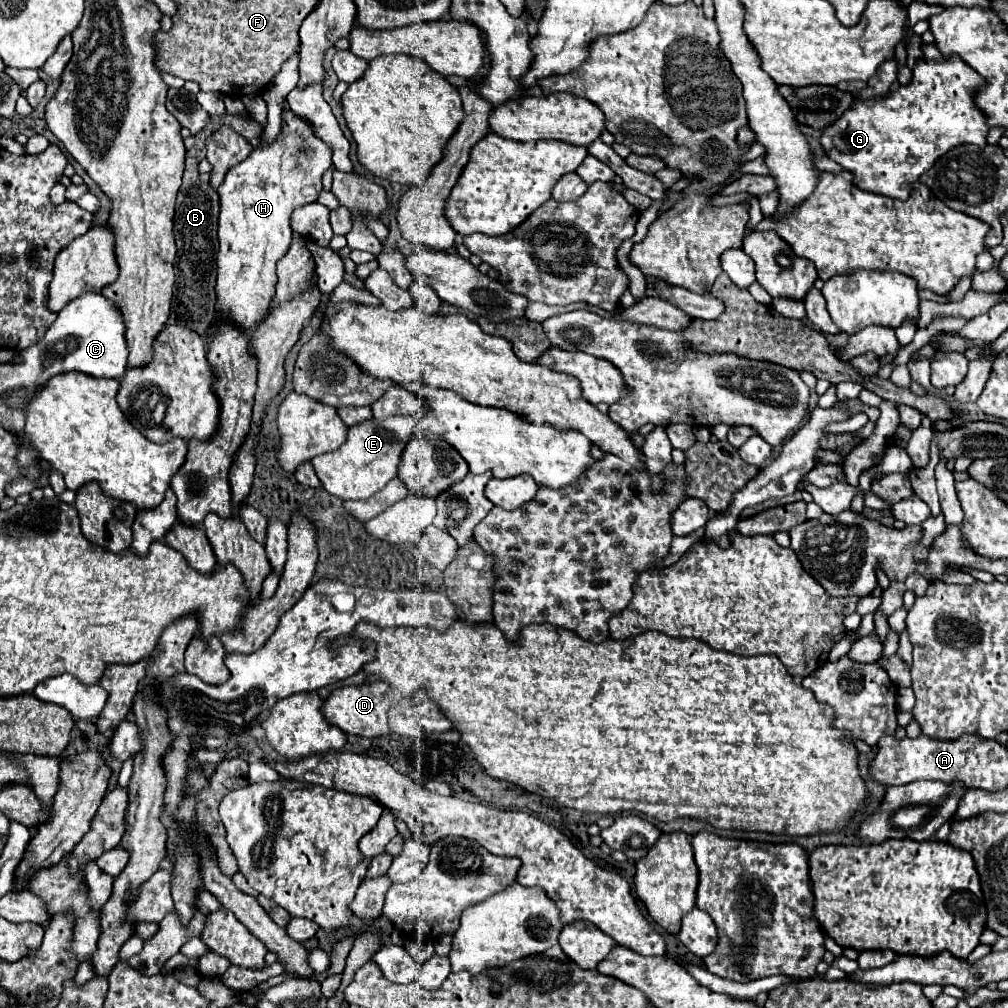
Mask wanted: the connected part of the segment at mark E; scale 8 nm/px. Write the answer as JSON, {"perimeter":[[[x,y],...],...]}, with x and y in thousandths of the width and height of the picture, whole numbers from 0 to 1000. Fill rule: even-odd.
{"perimeter":[[[384,414],[384,416],[366,416],[346,424],[346,432],[342,441],[334,447],[320,449],[309,455],[314,473],[318,475],[320,483],[338,495],[364,495],[376,485],[380,485],[390,473],[394,473],[394,463],[398,457],[398,449],[408,438],[412,430],[412,416],[410,414]]]}

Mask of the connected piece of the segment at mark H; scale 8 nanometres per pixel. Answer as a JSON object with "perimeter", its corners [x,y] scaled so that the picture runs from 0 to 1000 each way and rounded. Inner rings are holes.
{"perimeter":[[[289,108],[279,112],[279,132],[271,142],[261,140],[261,132],[255,136],[255,144],[251,144],[245,158],[229,166],[223,174],[223,180],[215,188],[219,197],[217,211],[217,255],[215,255],[215,313],[225,314],[235,320],[239,326],[247,328],[253,318],[257,318],[257,311],[265,307],[269,295],[273,293],[273,261],[285,251],[289,243],[289,213],[293,207],[314,199],[318,191],[318,176],[324,168],[330,166],[330,148],[313,134],[313,124],[305,118],[293,114]]]}

